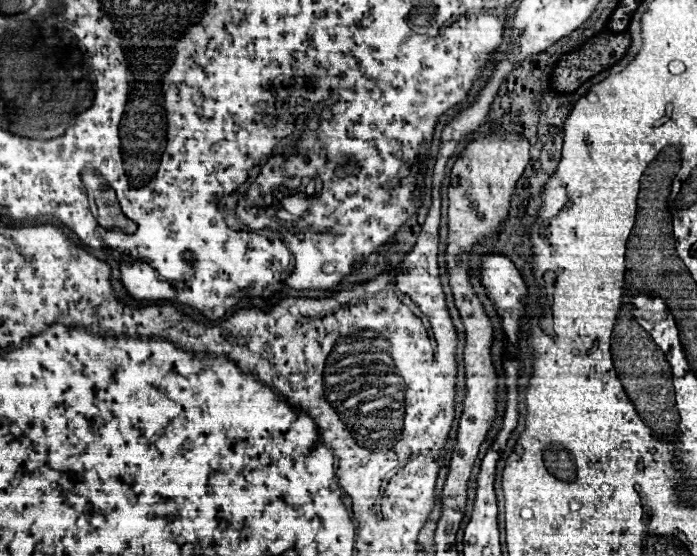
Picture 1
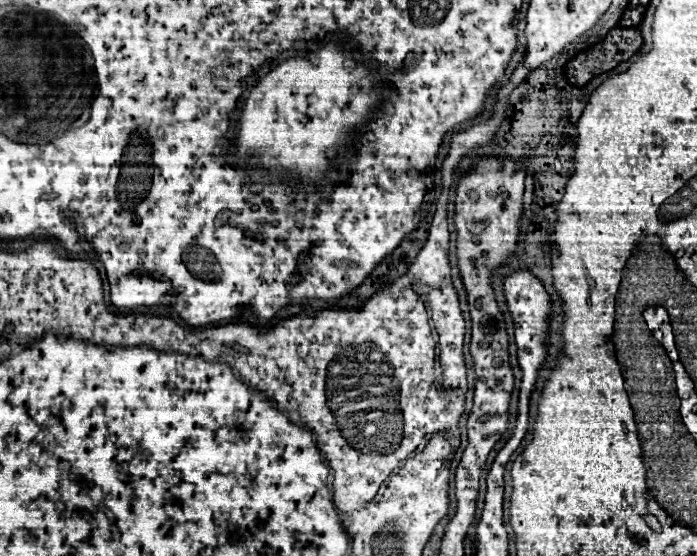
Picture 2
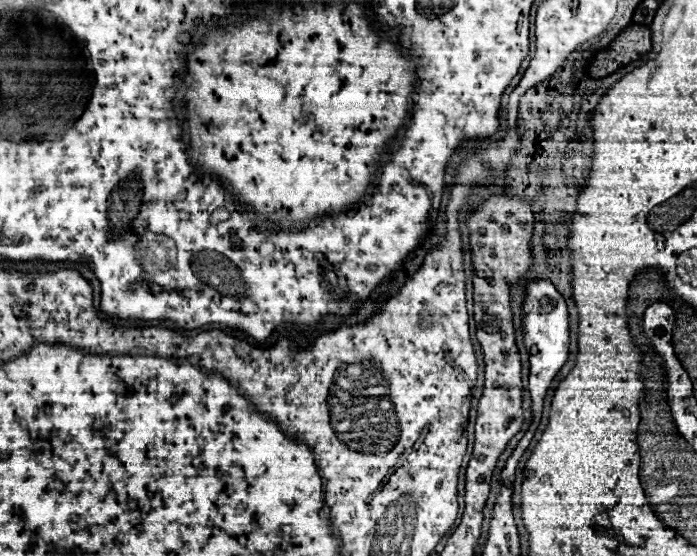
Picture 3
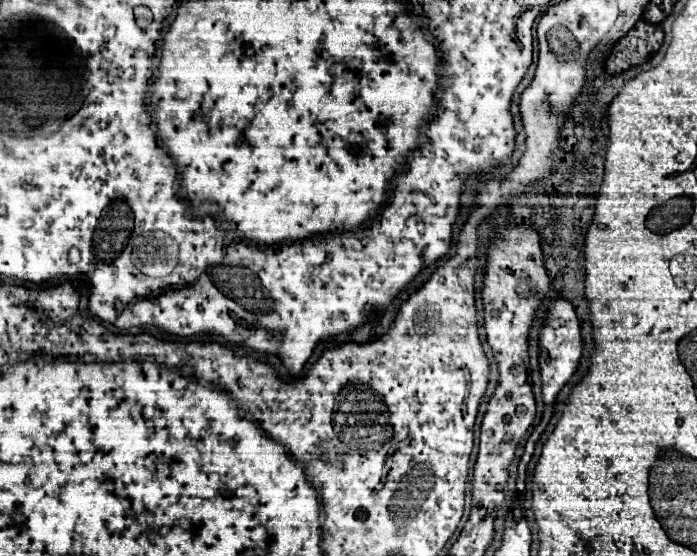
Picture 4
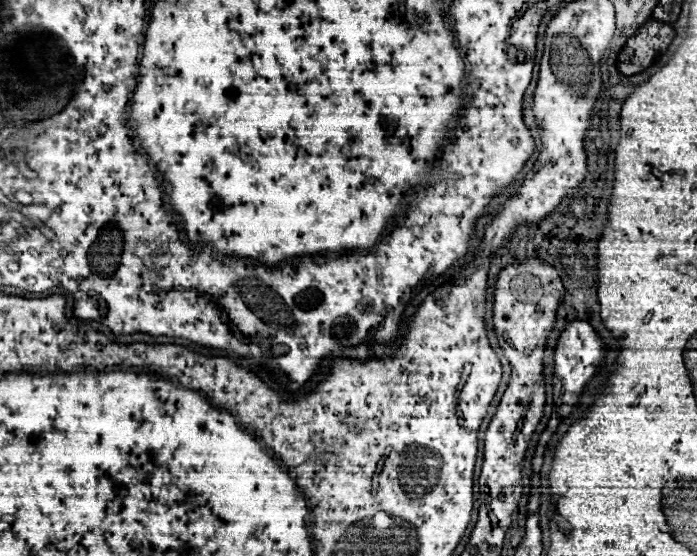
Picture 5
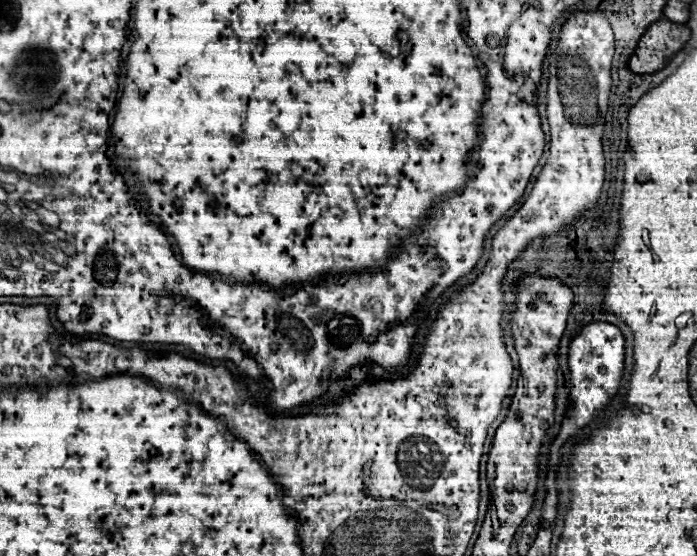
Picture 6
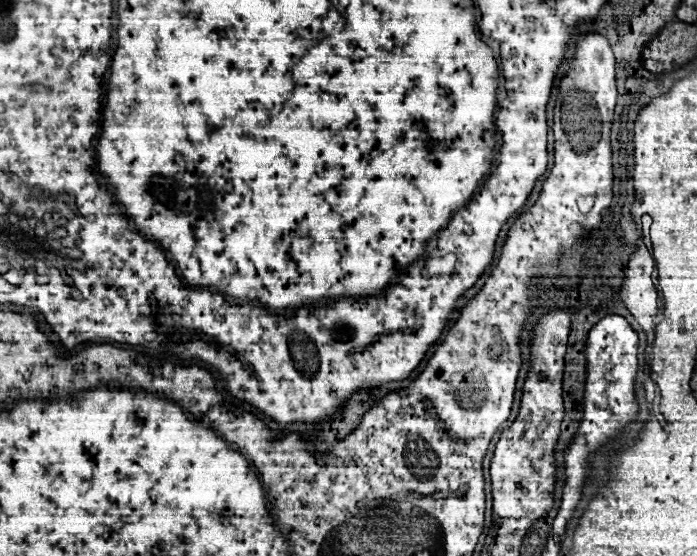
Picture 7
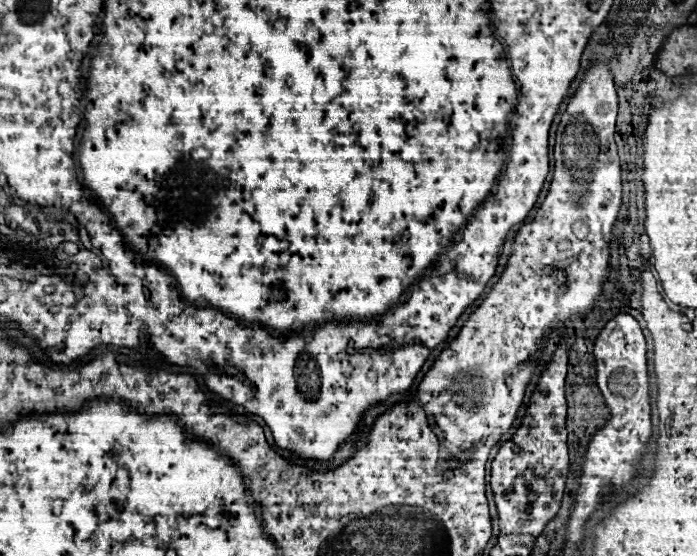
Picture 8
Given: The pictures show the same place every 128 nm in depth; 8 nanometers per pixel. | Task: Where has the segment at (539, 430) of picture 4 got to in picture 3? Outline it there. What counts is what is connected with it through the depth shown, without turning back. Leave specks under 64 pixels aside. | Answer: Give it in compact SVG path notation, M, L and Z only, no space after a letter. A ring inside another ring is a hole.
M540 280L540 282L528 282L526 284L526 298L524 298L524 342L530 354L530 394L532 394L532 421L530 427L525 432L508 458L506 466L501 475L504 480L513 482L516 476L517 465L528 448L535 432L541 422L543 398L550 388L550 382L556 378L556 374L562 370L562 366L568 360L568 346L570 346L570 318L568 318L568 306L562 294L554 288L550 280Z

